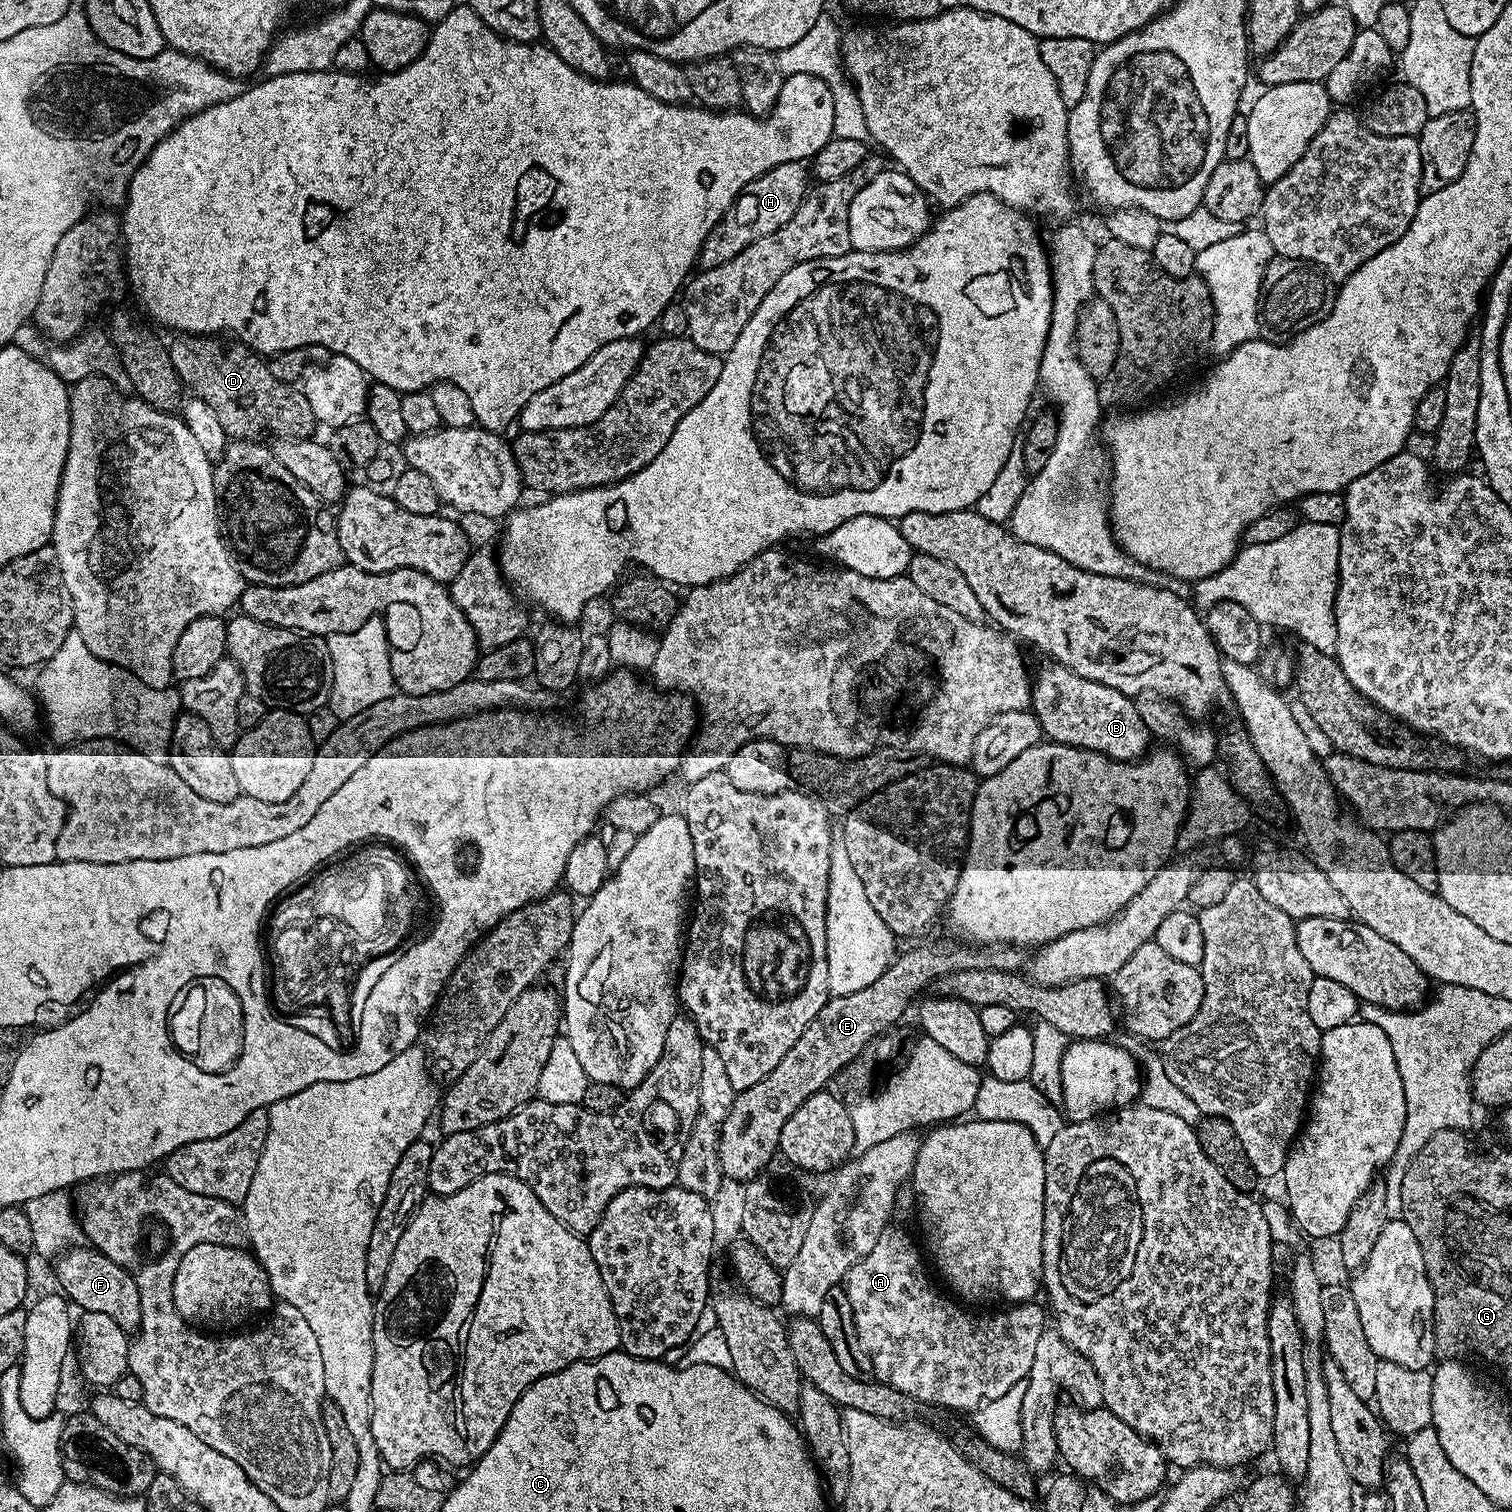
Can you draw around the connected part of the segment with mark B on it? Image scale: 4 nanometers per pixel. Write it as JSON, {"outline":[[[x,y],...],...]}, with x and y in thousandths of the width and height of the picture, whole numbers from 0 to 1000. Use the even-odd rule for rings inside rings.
{"outline":[[[695,435],[688,436],[688,442],[685,442],[683,451],[683,464],[681,470],[688,478],[688,483],[696,492],[707,492],[711,495],[718,495],[733,500],[735,503],[751,504],[760,497],[759,491],[763,489],[759,483],[758,478],[755,478],[755,472],[753,472],[751,463],[742,459],[739,456],[734,456],[734,454],[729,454],[729,451],[721,451],[721,448],[716,448],[716,446],[710,446],[705,440],[702,440]]]}

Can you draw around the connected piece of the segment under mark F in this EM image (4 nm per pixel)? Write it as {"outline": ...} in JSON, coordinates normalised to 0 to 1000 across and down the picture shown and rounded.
{"outline":[[[51,824],[42,829],[36,834],[36,838],[39,854],[50,864],[51,862],[54,868],[70,869],[75,872],[75,874],[78,874],[78,877],[81,877],[81,880],[85,882],[89,882],[92,880],[94,874],[94,861],[91,858],[90,845],[83,837],[75,835],[60,824]]]}

